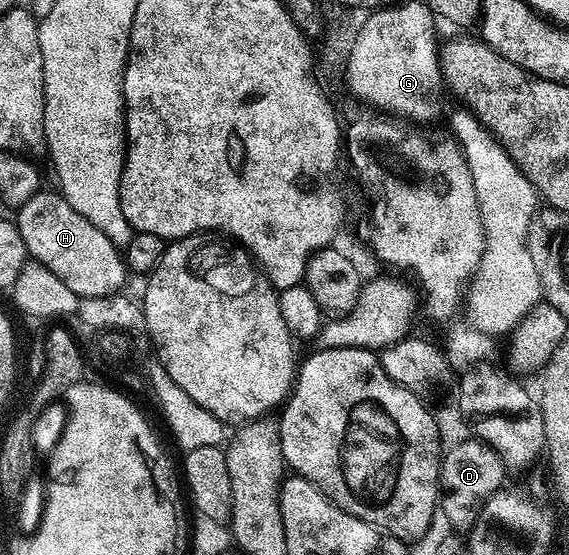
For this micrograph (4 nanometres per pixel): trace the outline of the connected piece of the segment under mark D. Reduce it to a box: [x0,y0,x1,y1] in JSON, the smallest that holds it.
[439,439,507,530]

